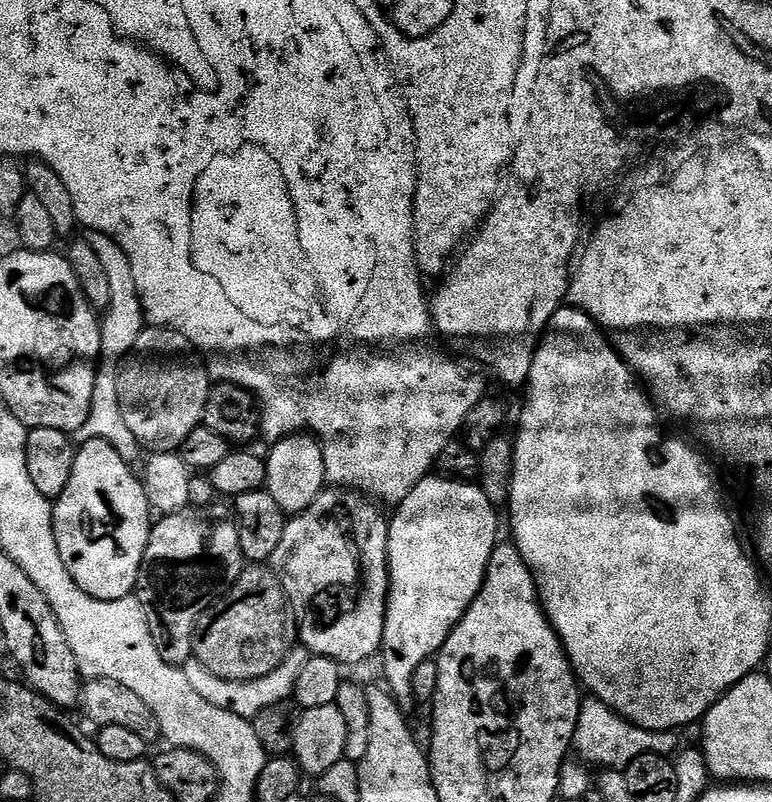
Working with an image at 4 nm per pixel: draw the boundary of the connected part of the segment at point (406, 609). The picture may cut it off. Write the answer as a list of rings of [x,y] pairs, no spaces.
[[[429,474],[425,476],[401,504],[395,505],[388,521],[388,609],[384,615],[384,642],[382,645],[382,657],[384,656],[384,680],[392,697],[398,701],[401,708],[408,710],[413,707],[412,683],[414,682],[414,670],[422,666],[422,662],[433,659],[439,653],[440,648],[446,642],[446,638],[454,630],[456,623],[464,617],[464,611],[472,605],[478,590],[484,581],[484,575],[490,562],[490,554],[496,548],[498,537],[496,537],[496,512],[497,509],[486,498],[486,494],[481,490],[479,483],[469,482],[467,480],[449,480],[439,474]]]

